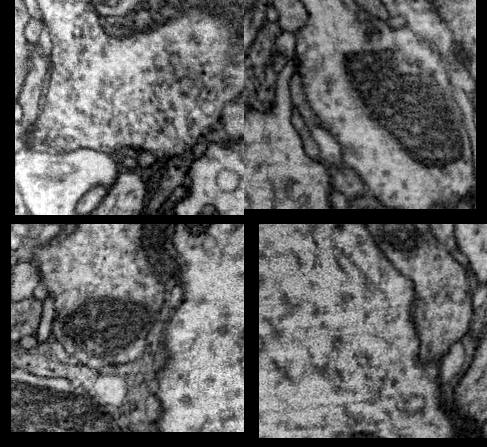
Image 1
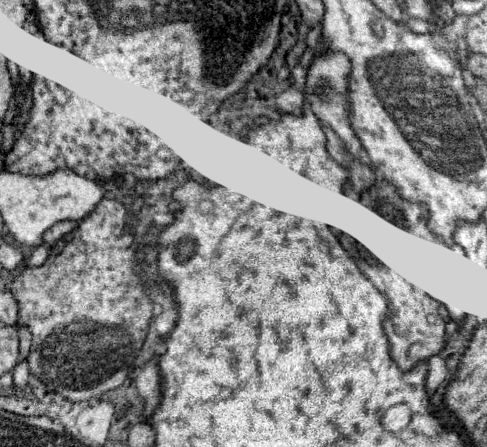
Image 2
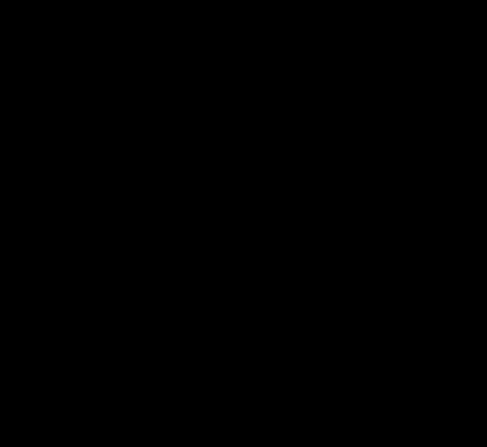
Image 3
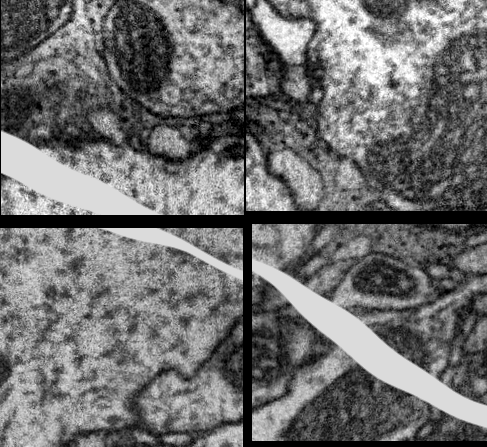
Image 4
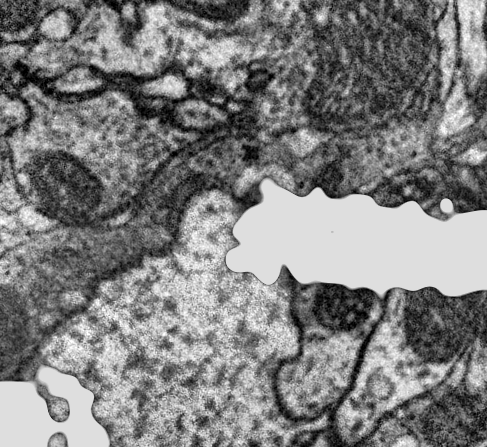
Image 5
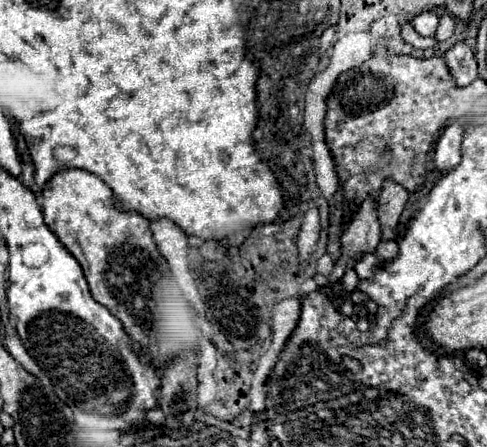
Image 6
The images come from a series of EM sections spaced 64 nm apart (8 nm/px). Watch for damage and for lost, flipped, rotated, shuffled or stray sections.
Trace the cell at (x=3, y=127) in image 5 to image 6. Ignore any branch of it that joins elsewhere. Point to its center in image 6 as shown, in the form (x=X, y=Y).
(x=460, y=63)

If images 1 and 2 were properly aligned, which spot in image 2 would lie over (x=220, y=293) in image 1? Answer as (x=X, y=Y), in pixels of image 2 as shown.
(x=205, y=317)

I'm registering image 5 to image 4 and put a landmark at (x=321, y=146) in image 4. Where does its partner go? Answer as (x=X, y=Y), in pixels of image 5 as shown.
(x=262, y=139)

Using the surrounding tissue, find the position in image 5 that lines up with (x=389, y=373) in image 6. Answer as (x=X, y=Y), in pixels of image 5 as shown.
(x=298, y=22)

